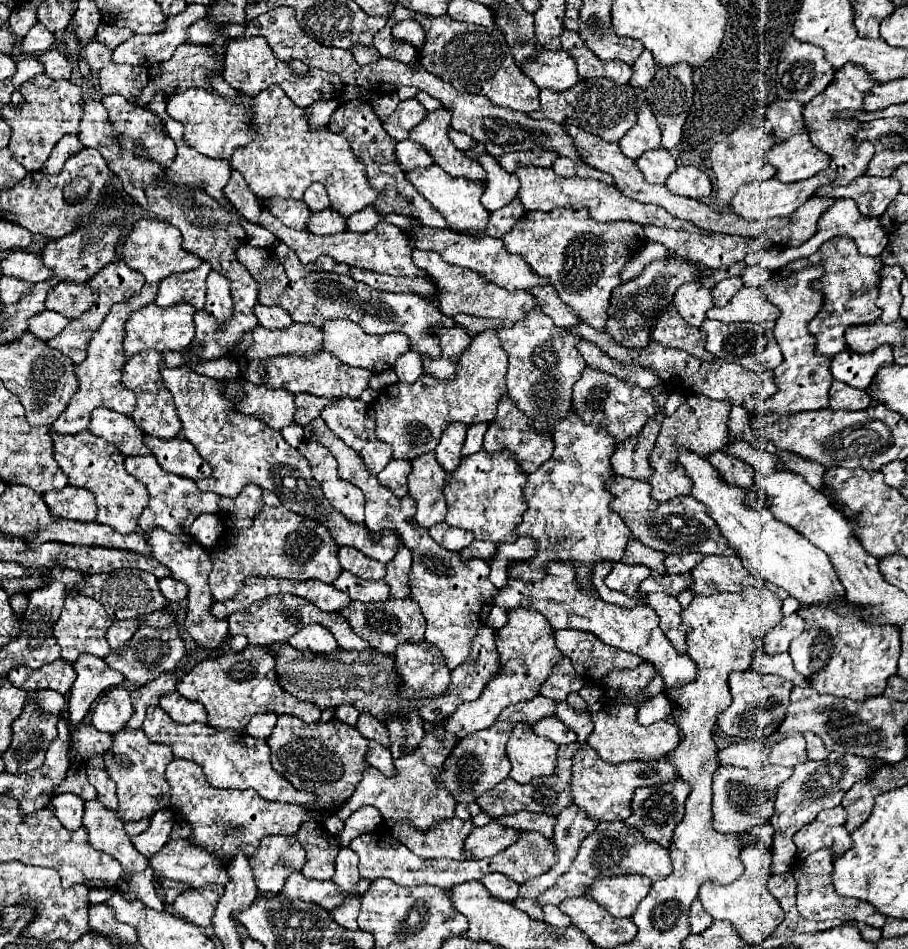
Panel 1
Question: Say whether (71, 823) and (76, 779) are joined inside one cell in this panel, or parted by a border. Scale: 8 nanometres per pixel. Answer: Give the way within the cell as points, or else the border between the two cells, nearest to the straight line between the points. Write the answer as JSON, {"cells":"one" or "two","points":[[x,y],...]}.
{"cells":"two","points":[[52,797],[64,793],[71,793],[85,799]]}

